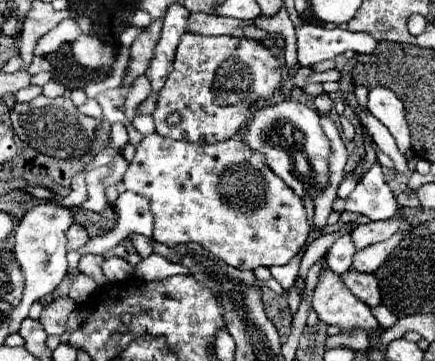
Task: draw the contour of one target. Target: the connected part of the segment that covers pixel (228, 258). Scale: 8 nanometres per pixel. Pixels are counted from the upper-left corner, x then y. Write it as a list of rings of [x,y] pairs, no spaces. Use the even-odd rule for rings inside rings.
[[[159,134],[145,136],[123,176],[123,184],[127,190],[139,192],[151,200],[155,242],[163,242],[165,246],[197,242],[225,264],[239,270],[287,264],[309,236],[309,222],[301,198],[279,176],[271,174],[263,164],[263,154],[253,152],[235,138],[219,144],[197,144],[163,138]]]

